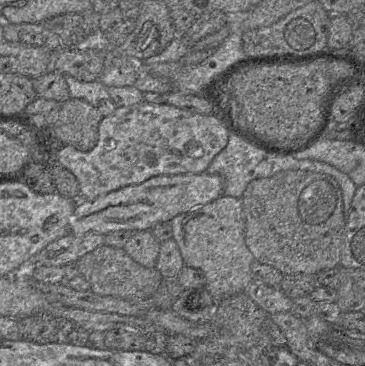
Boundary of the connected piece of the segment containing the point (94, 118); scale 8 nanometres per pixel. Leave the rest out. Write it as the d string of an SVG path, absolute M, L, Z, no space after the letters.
M70 98L61 104L51 126L53 134L63 146L90 151L98 141L98 126L103 116L97 107L81 99Z

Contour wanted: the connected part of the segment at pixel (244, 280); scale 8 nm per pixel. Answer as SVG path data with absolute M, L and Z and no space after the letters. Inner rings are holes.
M220 195L211 202L175 216L170 224L172 238L179 246L184 265L203 272L205 288L217 301L245 291L252 281L251 264L255 259L245 243L245 220L241 198Z

